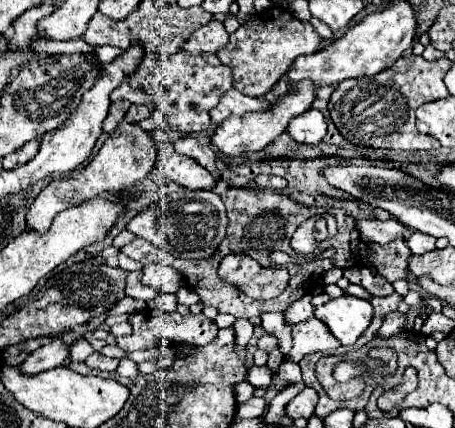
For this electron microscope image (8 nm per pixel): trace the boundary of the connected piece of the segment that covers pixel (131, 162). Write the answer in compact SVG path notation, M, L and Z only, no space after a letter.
M120 122L118 128L110 134L110 138L106 138L106 142L102 144L102 148L92 156L92 160L80 168L74 170L72 174L52 180L32 202L26 222L32 230L38 232L46 232L54 220L54 216L58 212L62 212L62 208L70 208L76 206L76 202L86 202L98 194L104 192L118 192L118 190L130 190L134 184L138 184L140 180L146 178L146 174L156 166L158 162L158 150L154 146L154 140L150 136L150 132L142 130L136 122Z

